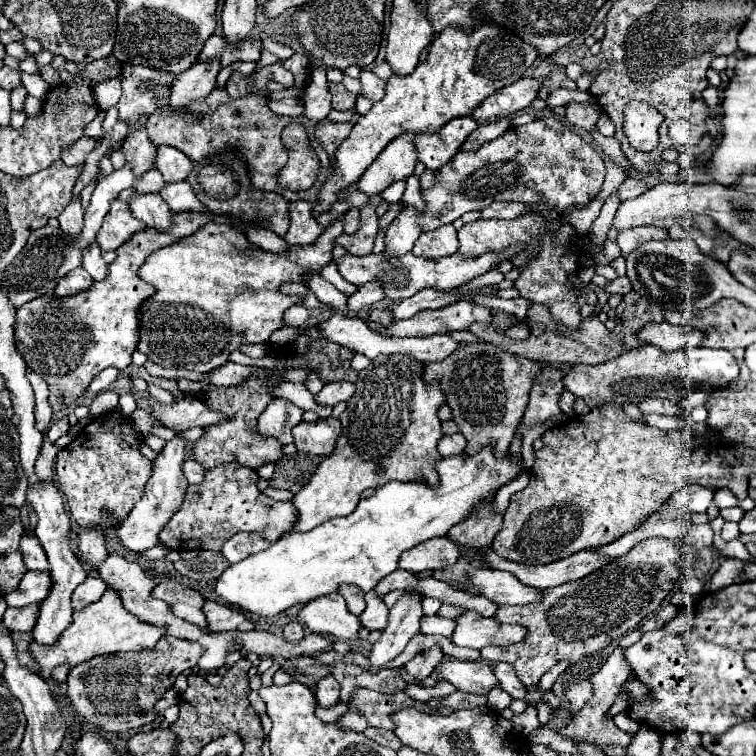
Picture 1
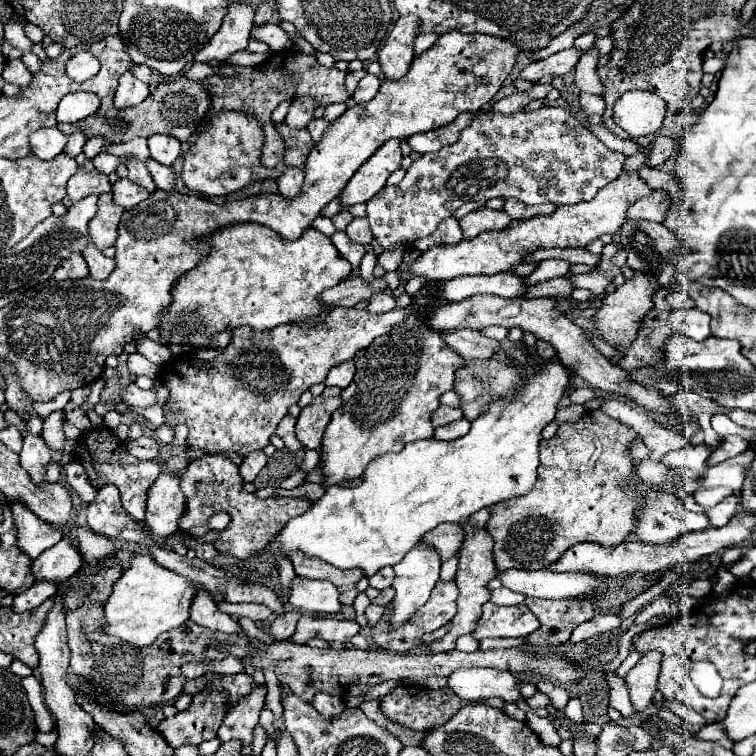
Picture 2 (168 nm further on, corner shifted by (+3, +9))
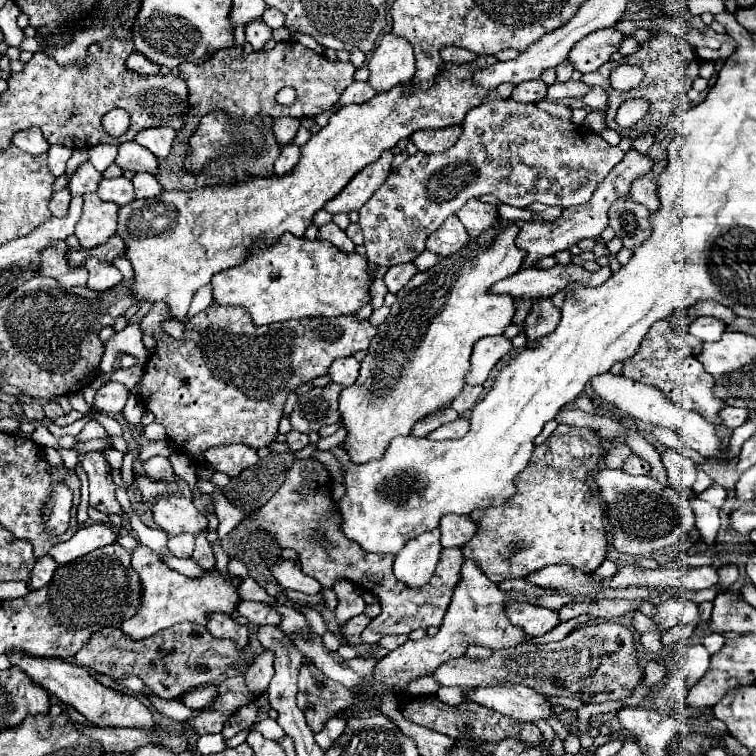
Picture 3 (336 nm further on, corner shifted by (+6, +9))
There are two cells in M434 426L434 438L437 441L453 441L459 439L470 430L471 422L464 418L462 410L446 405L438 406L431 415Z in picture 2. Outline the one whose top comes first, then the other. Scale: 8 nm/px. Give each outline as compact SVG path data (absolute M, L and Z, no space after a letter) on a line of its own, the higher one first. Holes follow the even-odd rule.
M442 404L438 406L438 409L434 410L431 415L432 426L434 426L434 428L441 427L441 425L448 425L463 418L464 414L462 410Z
M463 418L448 425L441 425L434 430L434 438L437 441L453 441L459 439L470 430L471 422Z

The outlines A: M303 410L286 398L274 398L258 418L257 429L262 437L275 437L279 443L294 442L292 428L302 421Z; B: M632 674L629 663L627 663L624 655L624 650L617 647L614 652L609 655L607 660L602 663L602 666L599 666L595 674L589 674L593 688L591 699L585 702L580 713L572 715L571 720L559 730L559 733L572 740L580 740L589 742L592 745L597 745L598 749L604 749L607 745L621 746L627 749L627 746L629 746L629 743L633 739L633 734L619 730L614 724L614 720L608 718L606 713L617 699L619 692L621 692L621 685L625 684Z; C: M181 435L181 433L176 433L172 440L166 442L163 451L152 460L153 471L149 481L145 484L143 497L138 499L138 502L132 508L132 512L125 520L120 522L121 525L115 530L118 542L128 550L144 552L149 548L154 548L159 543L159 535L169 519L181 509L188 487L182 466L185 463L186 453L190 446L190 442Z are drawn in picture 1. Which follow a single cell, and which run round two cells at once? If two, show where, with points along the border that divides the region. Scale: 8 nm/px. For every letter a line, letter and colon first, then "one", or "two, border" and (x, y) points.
A: one
B: one
C: one

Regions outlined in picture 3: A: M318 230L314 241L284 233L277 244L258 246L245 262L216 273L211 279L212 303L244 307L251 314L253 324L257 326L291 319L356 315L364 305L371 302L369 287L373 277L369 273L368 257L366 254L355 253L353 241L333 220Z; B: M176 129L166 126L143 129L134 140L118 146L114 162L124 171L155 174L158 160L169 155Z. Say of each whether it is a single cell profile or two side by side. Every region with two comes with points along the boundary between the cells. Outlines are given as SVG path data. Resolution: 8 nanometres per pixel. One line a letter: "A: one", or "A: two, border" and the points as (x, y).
A: two, border (317, 239), (327, 240), (345, 252), (354, 251)
B: two, border (134, 139), (146, 148), (158, 159)

